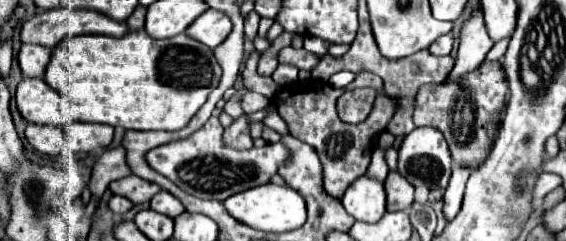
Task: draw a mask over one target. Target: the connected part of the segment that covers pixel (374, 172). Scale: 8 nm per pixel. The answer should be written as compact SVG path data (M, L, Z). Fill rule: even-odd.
M375 149L373 151L373 157L371 157L371 163L369 163L369 169L367 169L367 177L371 177L371 179L377 179L377 181L383 181L385 177L387 177L387 173L389 173L389 167L387 167L387 163L385 163L385 151L381 151L381 149Z

